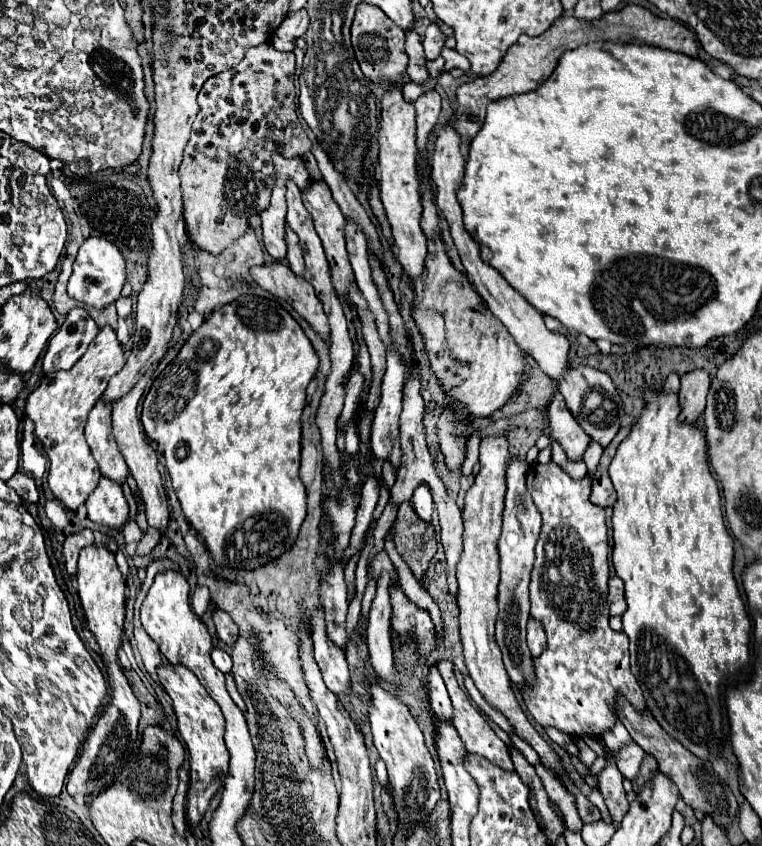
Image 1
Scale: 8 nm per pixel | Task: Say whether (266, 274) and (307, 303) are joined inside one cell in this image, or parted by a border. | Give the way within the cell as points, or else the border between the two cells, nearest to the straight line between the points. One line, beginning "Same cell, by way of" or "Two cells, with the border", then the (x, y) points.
Same cell, by way of (274, 272)

